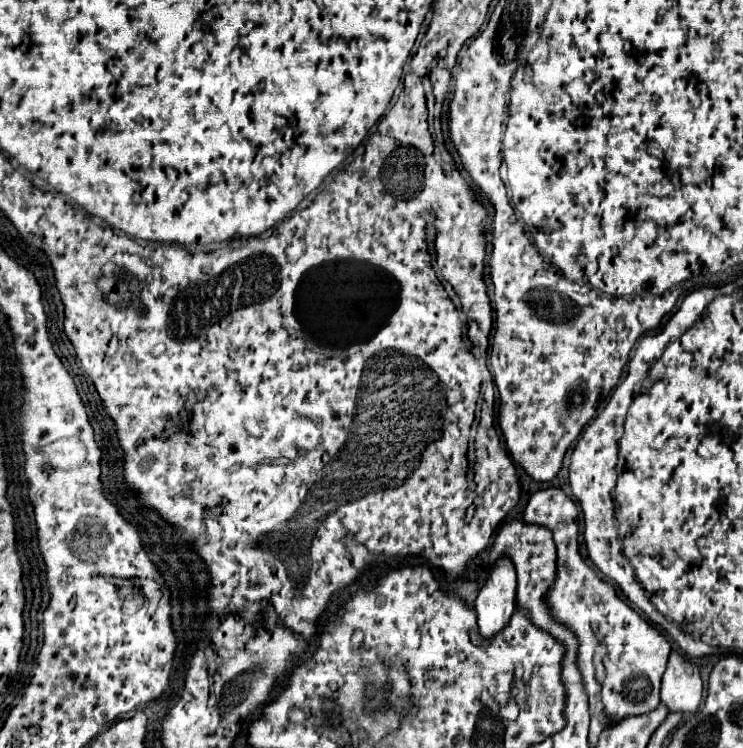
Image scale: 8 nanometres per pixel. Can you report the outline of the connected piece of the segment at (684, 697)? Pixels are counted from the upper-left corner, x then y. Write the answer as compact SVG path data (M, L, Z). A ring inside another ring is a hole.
M672 652L668 668L662 676L662 704L668 712L694 714L702 700L702 678L696 664L680 652Z

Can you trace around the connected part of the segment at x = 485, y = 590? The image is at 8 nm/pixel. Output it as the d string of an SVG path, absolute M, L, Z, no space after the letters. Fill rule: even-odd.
M500 558L482 586L474 610L478 616L478 630L484 640L492 640L508 626L514 612L516 596L516 572L508 558Z

